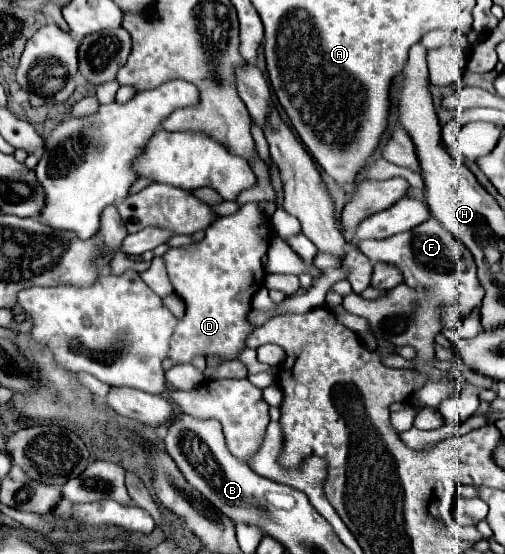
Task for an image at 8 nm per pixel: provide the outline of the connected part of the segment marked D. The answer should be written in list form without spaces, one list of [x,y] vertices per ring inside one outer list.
[[[246,203],[234,215],[218,217],[214,221],[214,225],[206,229],[206,237],[200,243],[190,245],[190,247],[170,249],[164,255],[170,283],[176,291],[176,295],[186,303],[186,315],[178,321],[174,335],[170,339],[168,359],[174,361],[174,365],[190,363],[198,355],[202,355],[204,359],[214,357],[220,363],[224,363],[224,361],[236,359],[238,353],[246,349],[246,339],[256,329],[256,325],[252,325],[248,321],[248,315],[252,309],[250,307],[252,295],[264,285],[262,257],[268,253],[268,245],[272,239],[270,231],[272,231],[272,223],[268,217],[264,217],[260,205]]]

